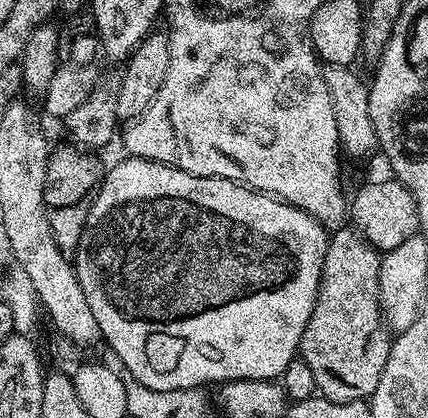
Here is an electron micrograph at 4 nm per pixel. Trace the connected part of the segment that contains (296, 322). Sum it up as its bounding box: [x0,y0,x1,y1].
[72,156,328,392]

